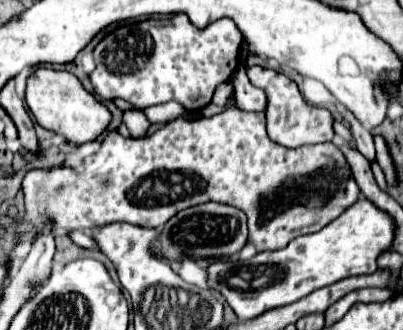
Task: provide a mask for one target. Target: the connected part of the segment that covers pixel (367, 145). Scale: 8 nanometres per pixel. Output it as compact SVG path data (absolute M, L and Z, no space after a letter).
M349 109L343 111L343 119L349 121L349 125L351 125L351 133L353 133L353 137L355 137L357 149L359 149L369 161L375 161L375 147L373 147L371 133L369 133L363 125L359 125L359 121L355 119L355 115L353 115Z

